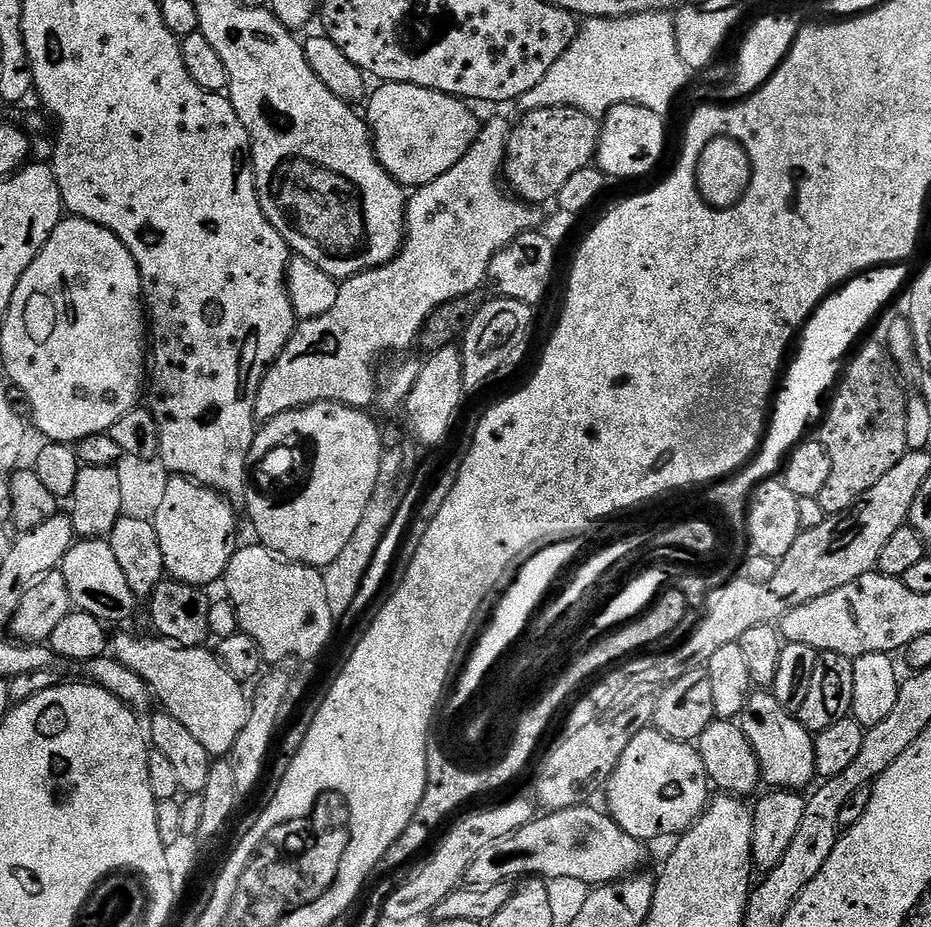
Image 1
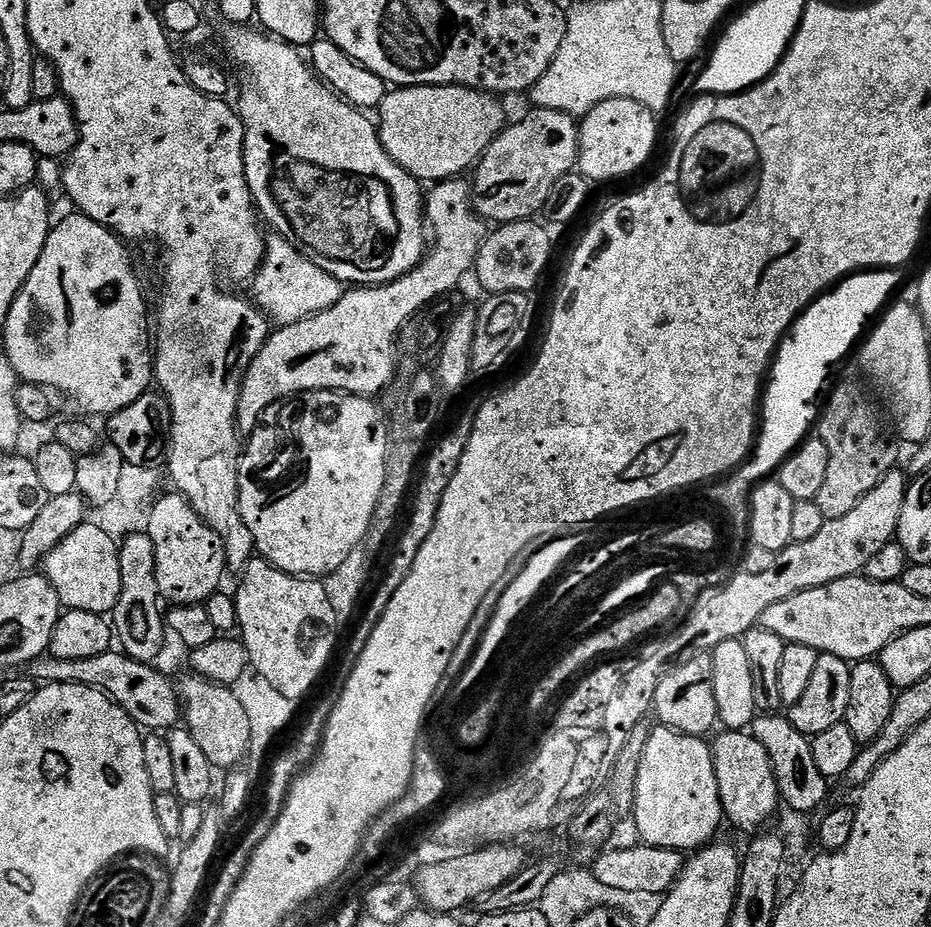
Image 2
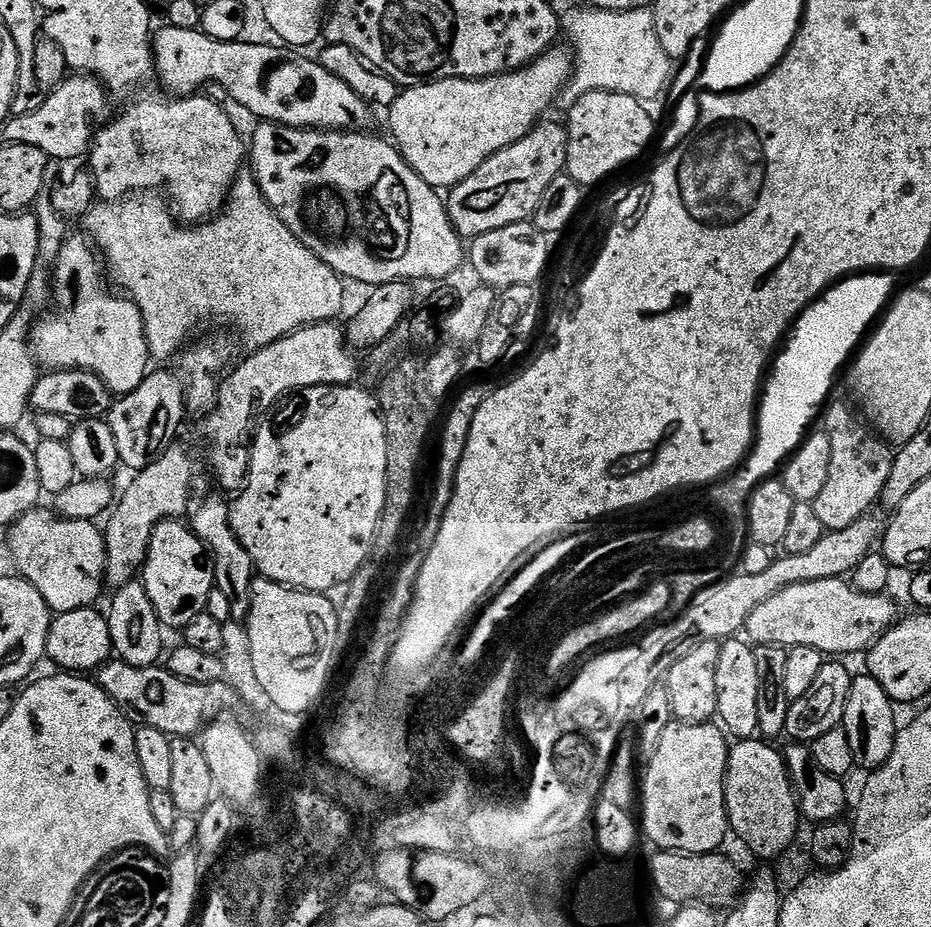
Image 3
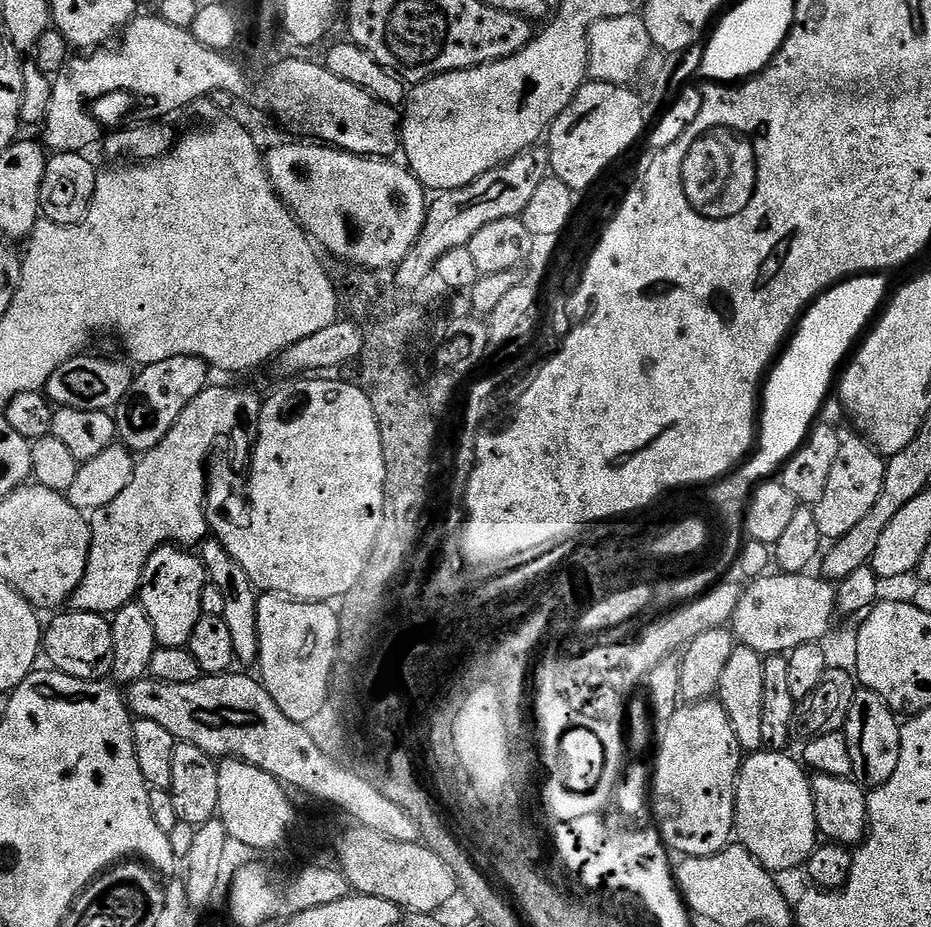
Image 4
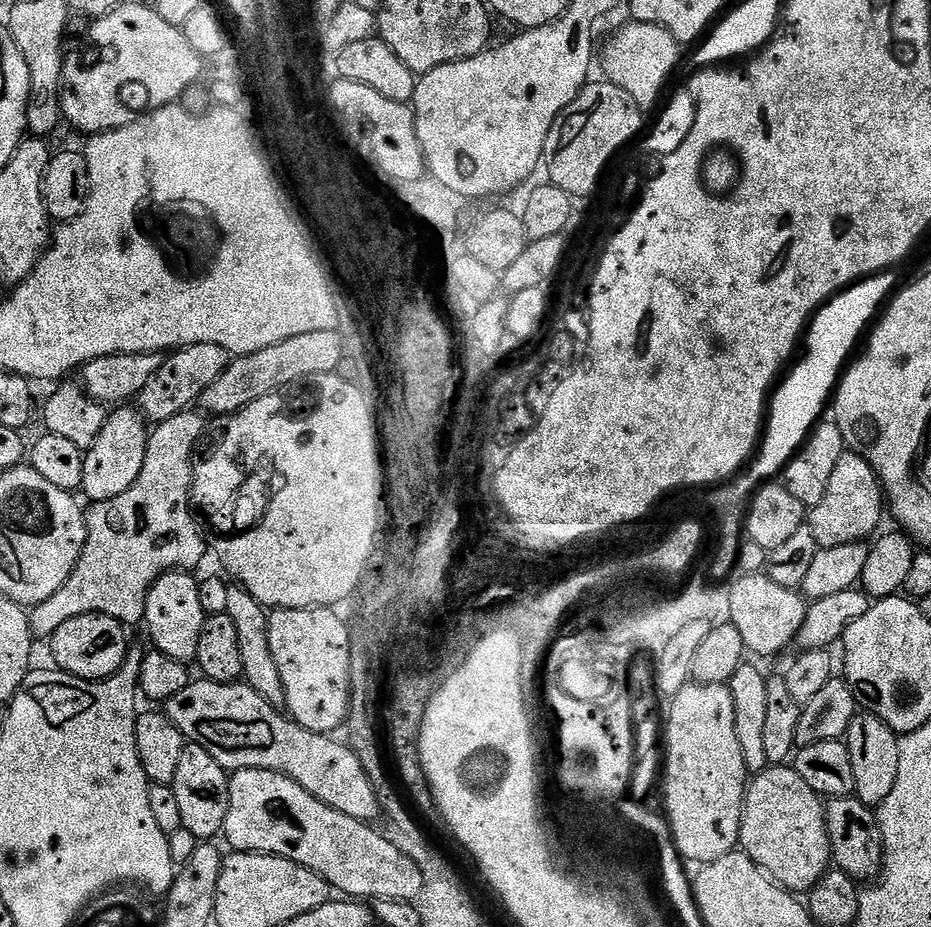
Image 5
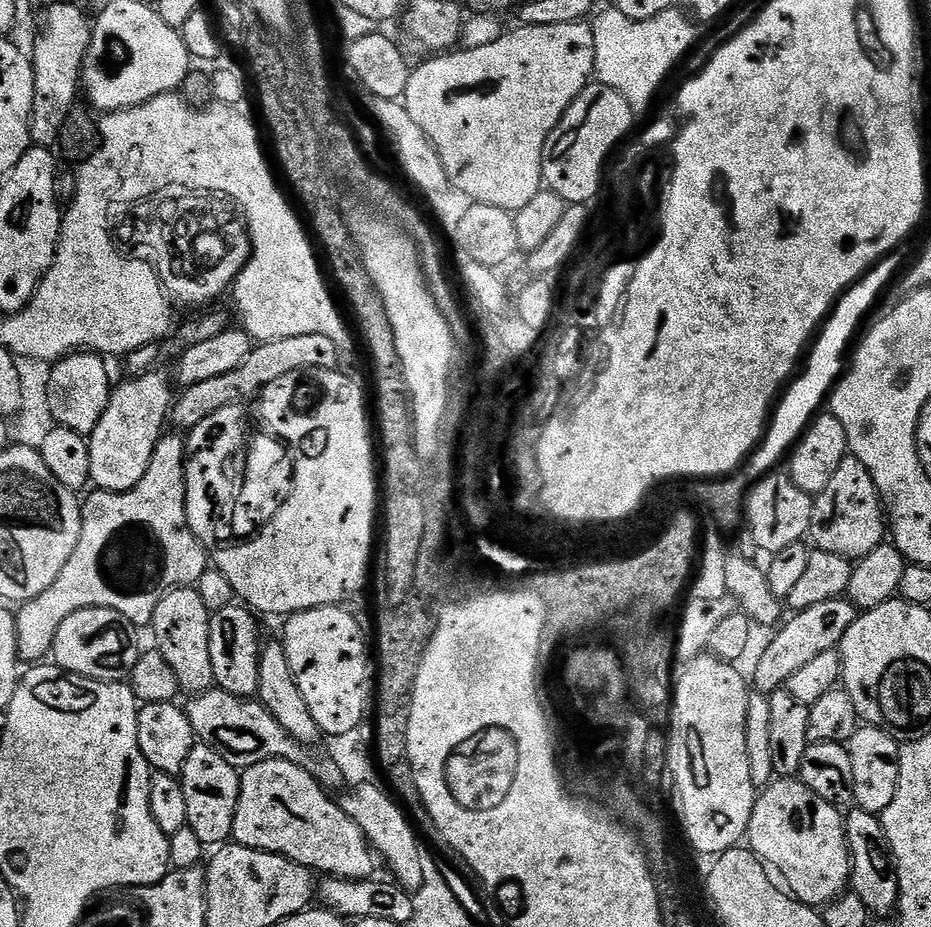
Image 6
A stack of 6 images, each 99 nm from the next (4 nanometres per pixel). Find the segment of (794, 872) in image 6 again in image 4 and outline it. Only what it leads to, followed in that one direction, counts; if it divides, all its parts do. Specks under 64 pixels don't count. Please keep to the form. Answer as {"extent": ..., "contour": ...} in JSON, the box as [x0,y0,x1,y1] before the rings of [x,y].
{"extent":[735,750,818,874],"contour":[[[761,750],[751,753],[741,763],[740,776],[736,780],[735,835],[747,852],[773,874],[788,872],[799,864],[800,867],[807,865],[810,854],[818,846],[812,781],[805,765],[797,757],[796,761],[794,757],[787,756],[788,754],[784,750]]]}

